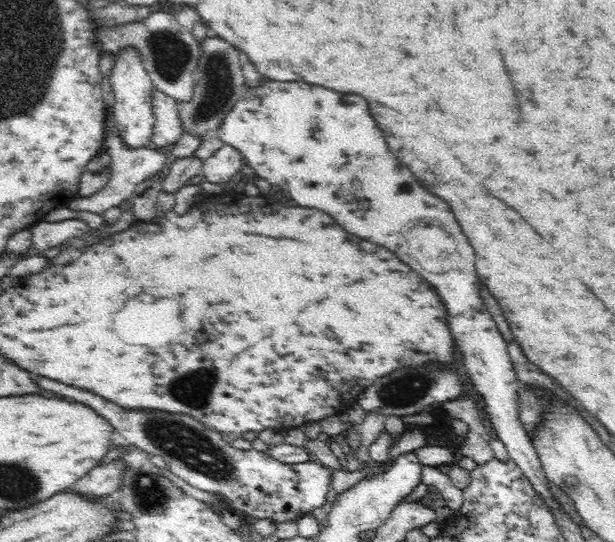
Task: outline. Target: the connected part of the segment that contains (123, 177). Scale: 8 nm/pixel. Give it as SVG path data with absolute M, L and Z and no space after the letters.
M117 134L104 139L104 152L112 161L111 174L109 175L107 185L96 194L87 197L78 196L75 200L71 200L69 202L69 209L101 215L111 208L119 207L125 200L131 198L134 189L140 183L143 183L146 179L157 178L166 164L165 155L157 147L127 147L127 144Z

